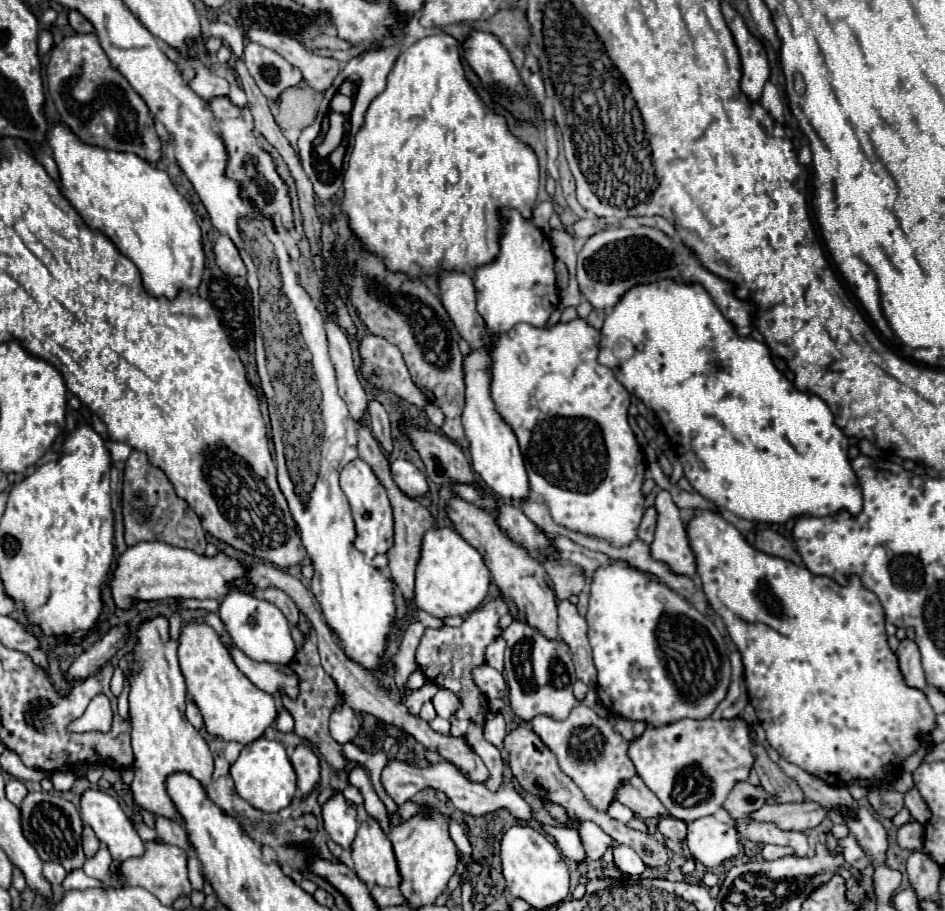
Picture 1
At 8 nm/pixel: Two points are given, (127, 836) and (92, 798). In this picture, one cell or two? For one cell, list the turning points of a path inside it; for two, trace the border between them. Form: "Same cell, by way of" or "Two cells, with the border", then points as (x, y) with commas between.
Same cell, by way of (105, 804)

